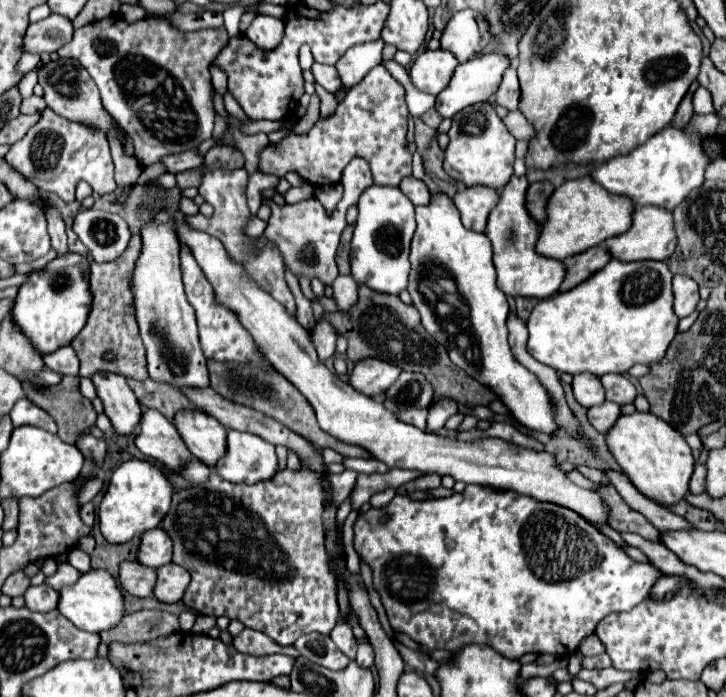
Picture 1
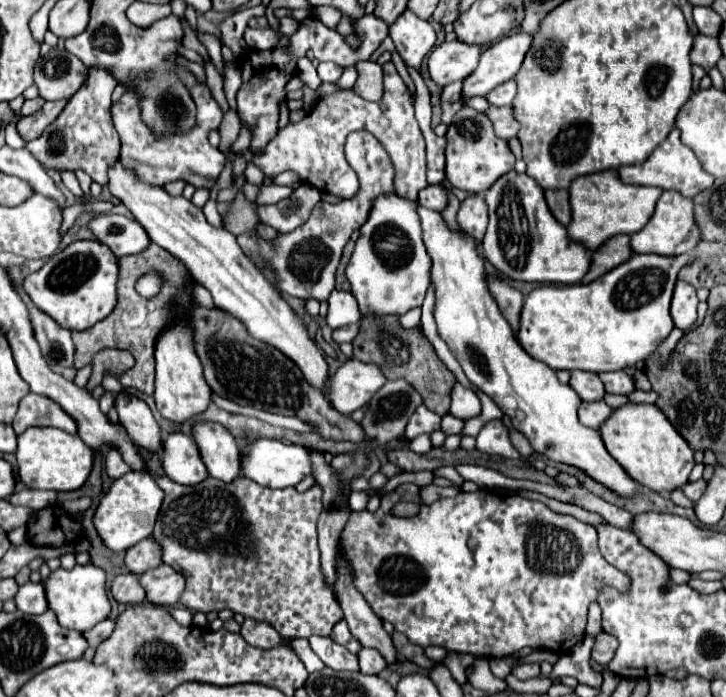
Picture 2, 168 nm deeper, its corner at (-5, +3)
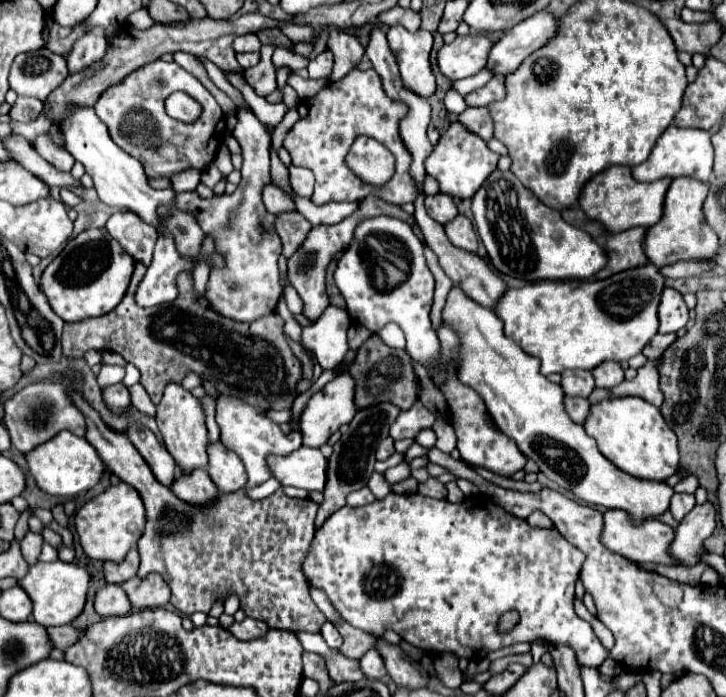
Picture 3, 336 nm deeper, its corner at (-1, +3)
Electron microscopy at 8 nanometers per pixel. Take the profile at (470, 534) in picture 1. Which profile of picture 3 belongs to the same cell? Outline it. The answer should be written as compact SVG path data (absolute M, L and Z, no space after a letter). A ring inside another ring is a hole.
M389 493L385 499L373 501L369 505L363 507L343 507L339 511L333 513L333 517L329 517L321 529L317 529L315 539L311 543L309 555L305 559L303 571L309 579L311 585L323 589L329 597L329 601L333 603L333 607L339 611L339 615L351 623L353 627L371 633L371 635L383 635L387 629L393 629L395 633L401 635L401 639L405 639L407 643L423 649L425 653L453 653L457 657L465 657L465 659L481 659L483 655L521 643L521 641L547 641L549 645L567 645L571 649L575 649L577 659L581 665L587 667L599 667L605 657L607 651L603 649L603 645L599 643L599 639L595 637L591 625L583 619L577 617L573 603L575 603L575 581L579 577L579 571L583 569L583 561L585 561L585 553L581 549L577 549L575 545L569 545L569 541L557 531L557 529L541 529L541 527L531 527L527 523L527 519L519 519L519 517L511 517L505 509L499 509L499 505L495 505L487 495L479 495L473 499L463 499L459 503L451 503L447 499L431 499L431 497L423 497L419 493ZM507 611L517 611L519 613L519 623L509 629L509 631L499 631L499 617Z

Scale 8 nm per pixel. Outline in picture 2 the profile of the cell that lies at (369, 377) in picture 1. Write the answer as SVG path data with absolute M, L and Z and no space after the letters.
M349 359L327 379L325 397L341 415L351 415L353 411L365 407L385 383L387 379L383 379L377 365Z

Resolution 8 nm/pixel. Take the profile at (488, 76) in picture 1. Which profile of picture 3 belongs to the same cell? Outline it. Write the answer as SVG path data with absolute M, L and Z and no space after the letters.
M535 13L533 17L525 19L523 23L515 25L507 31L491 49L485 69L493 71L493 75L505 77L513 73L521 61L543 47L553 35L557 27L557 19L549 13Z

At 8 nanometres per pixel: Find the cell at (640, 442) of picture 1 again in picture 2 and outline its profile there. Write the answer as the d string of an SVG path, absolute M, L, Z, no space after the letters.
M625 403L615 409L607 421L599 427L601 439L611 453L611 457L635 479L639 485L651 491L673 491L687 483L687 477L693 469L693 449L675 433L675 427L667 417L649 403Z

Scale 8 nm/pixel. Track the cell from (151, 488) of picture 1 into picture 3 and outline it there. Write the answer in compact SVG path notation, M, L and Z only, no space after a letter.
M123 481L119 485L107 487L101 495L87 501L75 513L75 527L85 553L91 559L101 559L101 561L123 561L129 549L143 535L145 521L147 517L145 517L143 499L139 497L139 491L133 485L127 485Z

